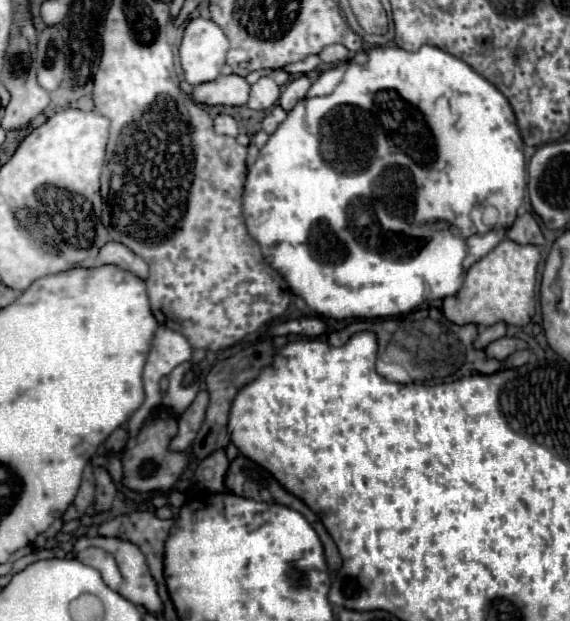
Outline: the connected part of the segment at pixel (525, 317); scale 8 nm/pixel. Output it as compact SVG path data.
M502 240L490 254L478 260L468 272L464 286L456 296L444 300L444 316L454 324L492 326L506 322L508 326L526 326L534 316L534 284L540 252L536 246L520 246L512 240Z

